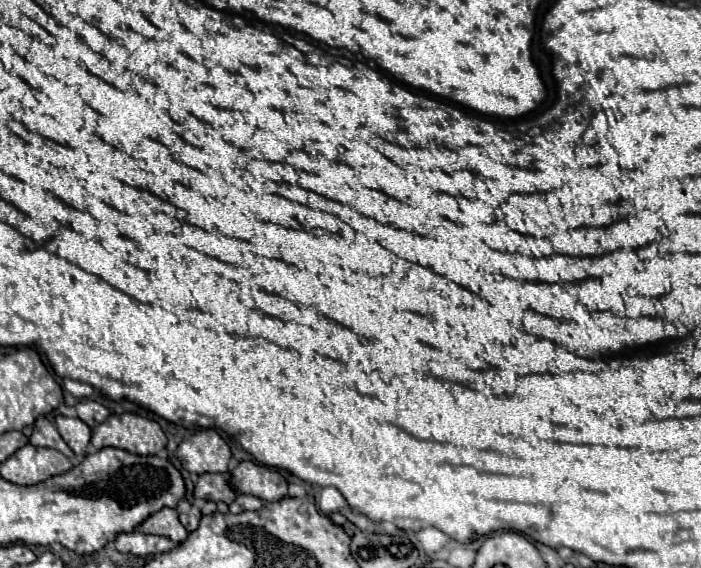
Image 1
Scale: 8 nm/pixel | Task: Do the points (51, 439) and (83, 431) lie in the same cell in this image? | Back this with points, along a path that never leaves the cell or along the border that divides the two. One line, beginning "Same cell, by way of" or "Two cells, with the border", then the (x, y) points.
Two cells, with the border (52, 418), (64, 442), (80, 458)

